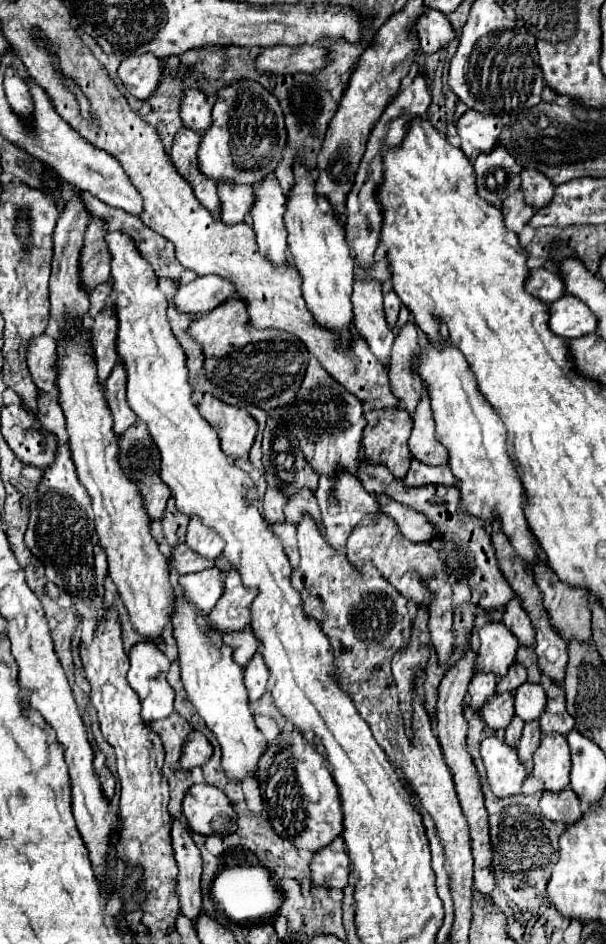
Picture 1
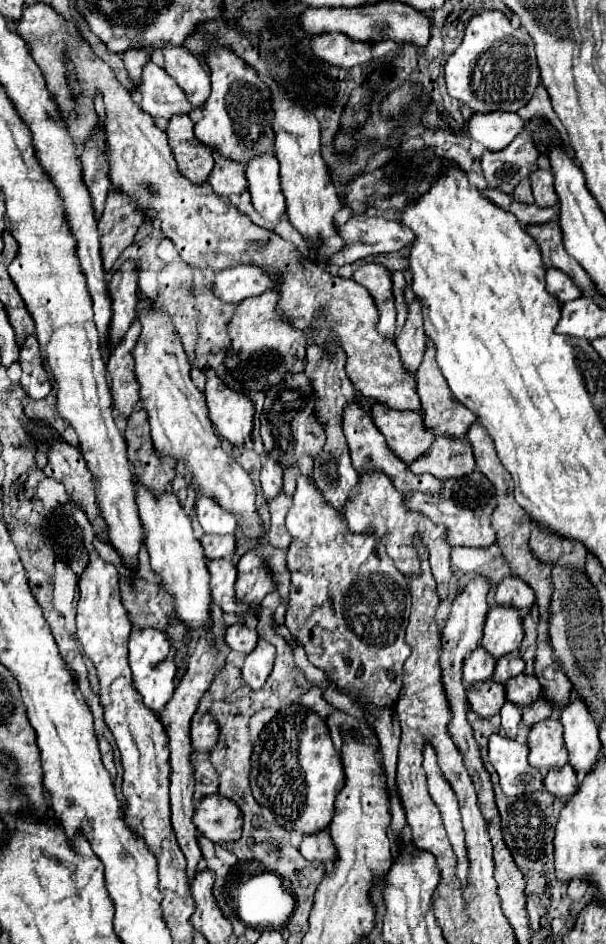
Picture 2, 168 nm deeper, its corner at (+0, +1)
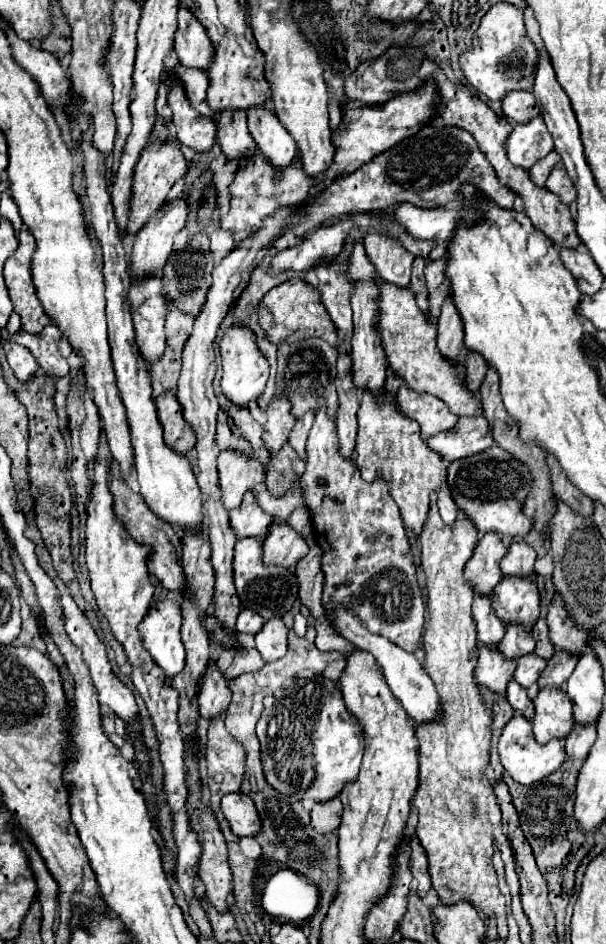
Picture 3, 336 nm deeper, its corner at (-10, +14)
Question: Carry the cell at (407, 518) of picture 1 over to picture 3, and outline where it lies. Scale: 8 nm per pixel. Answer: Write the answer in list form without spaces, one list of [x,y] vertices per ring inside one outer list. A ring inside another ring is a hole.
[[[498,444],[480,454],[454,460],[448,468],[448,484],[456,506],[472,516],[480,534],[496,532],[502,538],[522,538],[532,530],[532,518],[524,514],[532,474],[524,462],[502,450]]]

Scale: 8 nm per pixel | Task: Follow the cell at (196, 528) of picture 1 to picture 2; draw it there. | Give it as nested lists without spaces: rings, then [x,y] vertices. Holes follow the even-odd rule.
[[[208,497],[196,499],[196,519],[206,535],[228,535],[236,531],[234,517],[230,517],[224,509],[218,509],[218,505],[214,505]]]

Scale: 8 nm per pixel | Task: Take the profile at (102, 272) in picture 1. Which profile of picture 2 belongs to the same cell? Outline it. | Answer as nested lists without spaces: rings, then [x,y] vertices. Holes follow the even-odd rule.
[[[114,189],[106,197],[106,207],[102,217],[98,219],[98,235],[100,235],[100,253],[104,271],[110,271],[120,257],[120,253],[132,245],[138,225],[144,221],[142,213],[126,201],[126,197],[118,197]]]

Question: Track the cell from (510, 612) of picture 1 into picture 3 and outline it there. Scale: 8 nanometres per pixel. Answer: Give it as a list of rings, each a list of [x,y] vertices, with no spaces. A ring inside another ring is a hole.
[[[516,542],[508,548],[506,556],[500,560],[500,568],[506,576],[532,576],[534,574],[536,552],[526,542]]]

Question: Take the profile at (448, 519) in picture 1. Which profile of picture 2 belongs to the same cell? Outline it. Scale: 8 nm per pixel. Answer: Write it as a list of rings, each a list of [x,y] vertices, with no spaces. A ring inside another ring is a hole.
[[[358,401],[358,405],[354,405],[354,409],[346,409],[346,417],[344,417],[344,435],[346,435],[346,441],[348,441],[348,447],[350,447],[350,457],[352,457],[352,465],[358,473],[370,473],[370,471],[378,471],[378,473],[384,473],[390,477],[390,481],[394,483],[394,487],[408,495],[408,493],[440,493],[442,491],[442,481],[432,477],[432,475],[418,475],[414,477],[408,469],[408,465],[404,465],[386,445],[382,433],[374,427],[374,423],[370,421],[370,415],[362,409],[362,403]]]

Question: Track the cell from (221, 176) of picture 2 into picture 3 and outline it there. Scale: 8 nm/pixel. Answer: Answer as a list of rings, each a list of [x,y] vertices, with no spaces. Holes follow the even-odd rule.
[[[228,110],[220,114],[220,130],[218,130],[218,142],[222,146],[222,152],[228,160],[236,160],[238,156],[250,154],[254,148],[254,140],[246,126],[246,112],[244,110]]]

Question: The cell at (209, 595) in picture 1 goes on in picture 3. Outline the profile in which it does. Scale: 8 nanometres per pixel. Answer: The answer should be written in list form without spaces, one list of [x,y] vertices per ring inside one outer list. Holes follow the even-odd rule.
[[[242,538],[236,544],[234,556],[234,580],[240,602],[244,608],[258,612],[264,620],[282,618],[298,600],[298,580],[294,570],[282,566],[266,566],[262,562],[262,540],[260,538]]]

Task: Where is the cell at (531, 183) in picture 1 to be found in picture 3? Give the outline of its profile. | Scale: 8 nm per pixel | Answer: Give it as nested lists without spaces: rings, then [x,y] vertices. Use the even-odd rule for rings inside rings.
[[[562,162],[556,164],[556,168],[550,172],[550,176],[548,176],[548,180],[546,180],[546,188],[548,188],[550,192],[554,192],[556,196],[560,196],[560,200],[566,202],[566,204],[570,204],[570,202],[576,200],[574,182],[572,182],[572,178],[568,176],[568,172],[566,172],[566,168],[564,168]]]

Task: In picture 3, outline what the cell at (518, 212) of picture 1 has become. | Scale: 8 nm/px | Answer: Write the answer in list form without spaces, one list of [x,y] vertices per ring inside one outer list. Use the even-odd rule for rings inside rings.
[[[552,150],[548,156],[544,156],[542,160],[538,160],[528,172],[530,172],[530,178],[536,186],[544,186],[546,184],[546,178],[550,174],[550,170],[560,162],[560,156],[556,150]]]

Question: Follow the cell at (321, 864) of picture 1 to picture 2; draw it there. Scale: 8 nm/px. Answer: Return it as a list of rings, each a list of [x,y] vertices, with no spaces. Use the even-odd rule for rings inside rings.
[[[328,831],[316,833],[314,837],[304,835],[304,841],[300,845],[300,853],[308,859],[308,861],[320,861],[320,863],[328,863],[328,861],[336,861],[336,847],[330,839]]]

